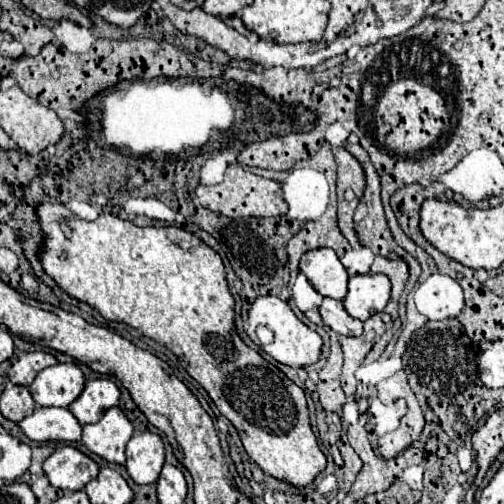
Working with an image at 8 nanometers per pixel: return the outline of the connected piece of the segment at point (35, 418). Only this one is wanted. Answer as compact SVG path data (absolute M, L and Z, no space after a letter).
M37 405L35 411L19 423L21 431L31 441L65 441L75 443L81 441L81 425L69 409L61 407L41 407Z

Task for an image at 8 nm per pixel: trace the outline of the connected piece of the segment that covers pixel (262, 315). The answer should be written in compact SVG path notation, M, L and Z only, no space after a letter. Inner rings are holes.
M267 295L267 297L257 297L257 299L255 299L255 303L251 305L249 315L247 315L247 329L245 329L245 333L247 333L249 339L251 339L255 345L259 345L267 355L271 355L275 361L279 361L279 363L283 363L283 365L287 365L287 367L305 367L305 365L311 365L311 363L315 363L315 361L319 359L319 355L321 355L321 345L323 345L321 337L319 337L315 331L311 331L305 323L301 323L301 321L295 317L295 313L291 311L291 307L289 307L285 301L281 301L279 297ZM261 327L265 327L265 329L271 331L273 341L263 343L263 341L259 339L257 331L259 331Z

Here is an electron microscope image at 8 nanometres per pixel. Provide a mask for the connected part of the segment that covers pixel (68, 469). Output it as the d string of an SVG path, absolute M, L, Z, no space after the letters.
M65 445L45 459L43 471L53 487L63 491L79 491L93 477L97 477L99 467L79 449Z

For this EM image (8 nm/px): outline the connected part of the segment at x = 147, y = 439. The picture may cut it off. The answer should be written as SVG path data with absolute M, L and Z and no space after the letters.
M143 431L135 433L127 443L127 473L139 485L155 483L165 463L163 441L159 435Z

